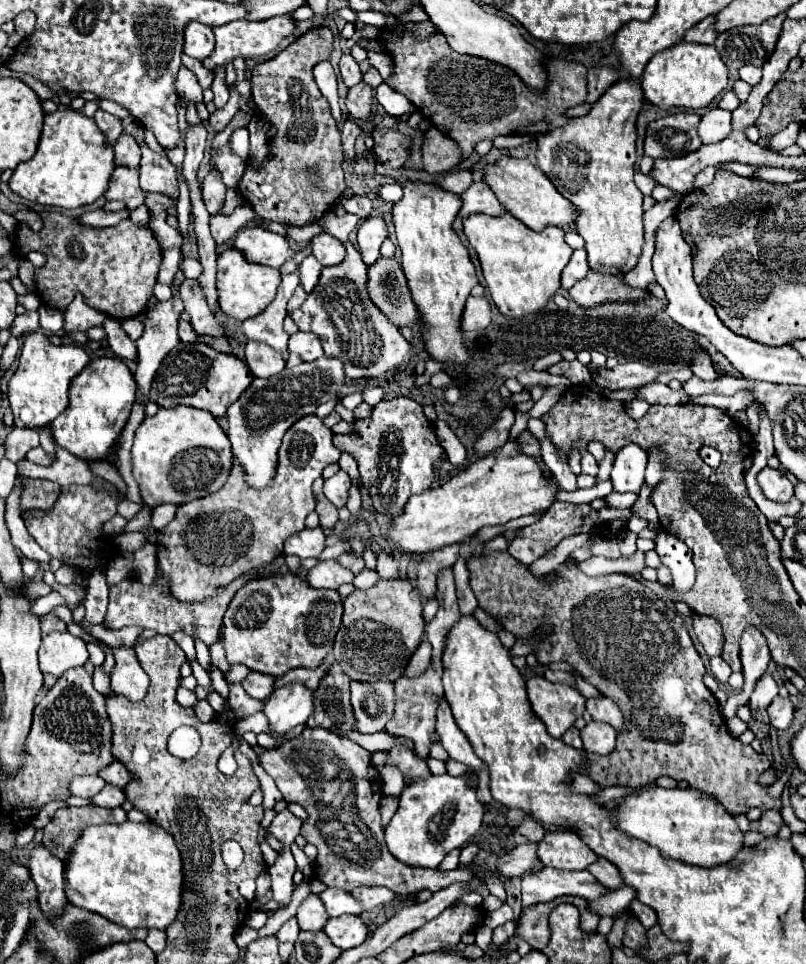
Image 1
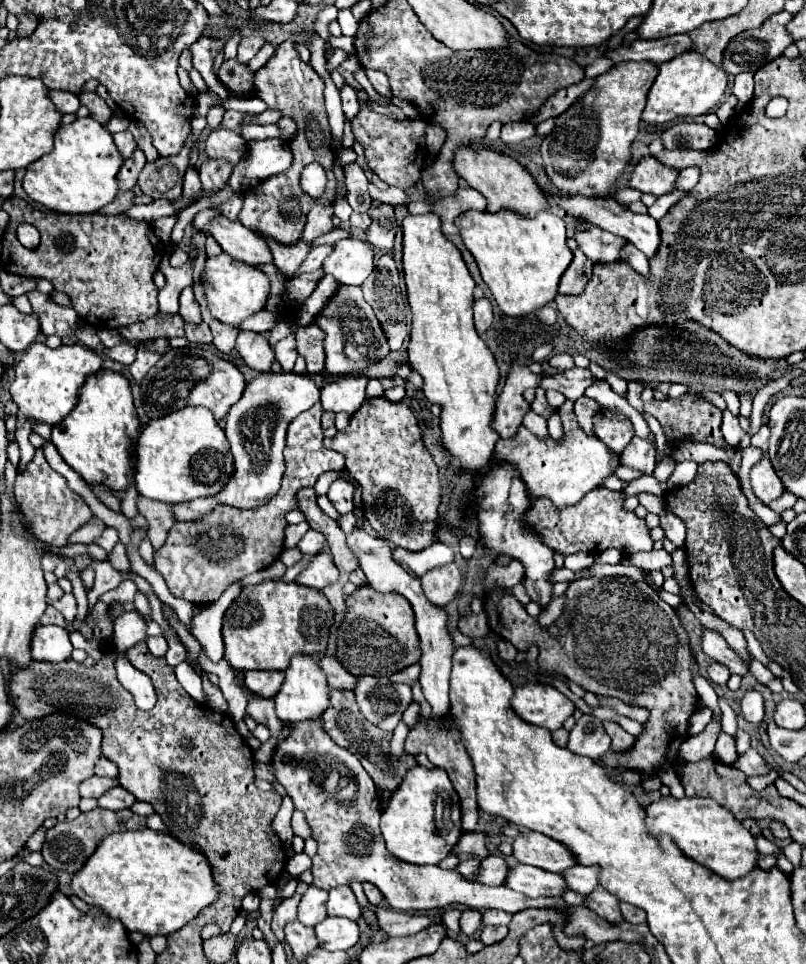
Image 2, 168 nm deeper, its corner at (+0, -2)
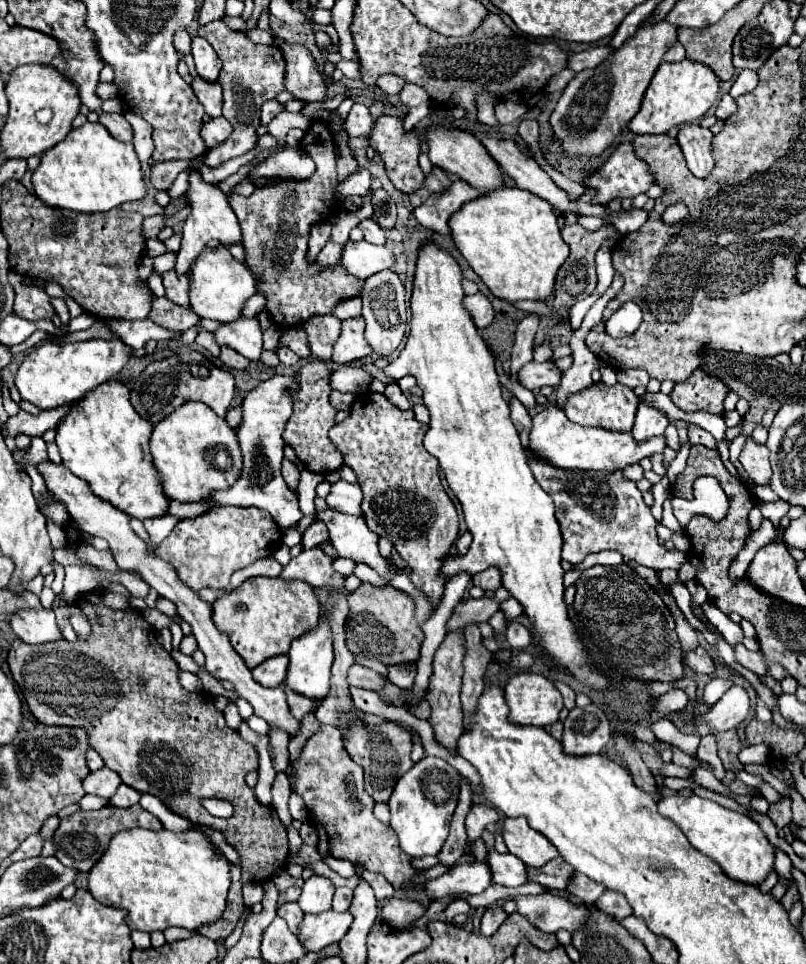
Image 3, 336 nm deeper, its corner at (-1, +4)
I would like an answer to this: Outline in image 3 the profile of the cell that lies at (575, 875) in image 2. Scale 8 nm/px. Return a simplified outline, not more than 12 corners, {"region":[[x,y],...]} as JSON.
{"region":[[555,858],[529,868],[531,882],[565,890],[573,868]]}

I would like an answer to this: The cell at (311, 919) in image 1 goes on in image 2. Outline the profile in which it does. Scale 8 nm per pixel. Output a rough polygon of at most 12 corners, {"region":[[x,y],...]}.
{"region":[[310,886],[298,904],[298,920],[316,926],[326,914],[326,890]]}

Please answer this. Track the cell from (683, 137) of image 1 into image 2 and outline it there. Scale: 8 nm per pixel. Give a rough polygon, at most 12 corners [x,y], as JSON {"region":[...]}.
{"region":[[680,122],[662,132],[666,150],[708,150],[718,132]]}

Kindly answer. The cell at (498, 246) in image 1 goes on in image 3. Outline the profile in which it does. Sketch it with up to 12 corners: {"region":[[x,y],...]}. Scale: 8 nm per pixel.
{"region":[[465,202],[455,246],[497,298],[547,300],[569,256],[549,202]]}

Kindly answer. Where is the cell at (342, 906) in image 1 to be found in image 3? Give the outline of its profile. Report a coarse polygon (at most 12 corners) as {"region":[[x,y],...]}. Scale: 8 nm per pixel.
{"region":[[337,888],[333,910],[347,912],[351,906],[351,890]]}

